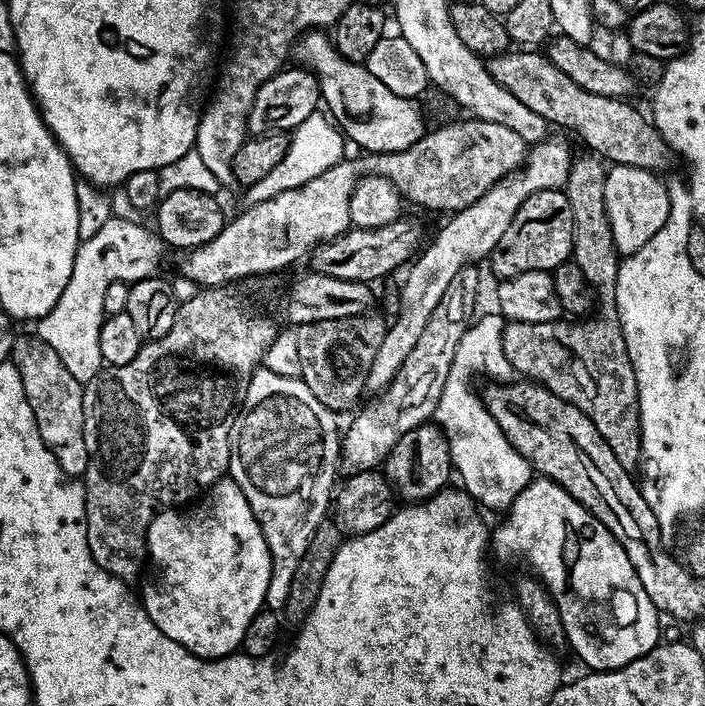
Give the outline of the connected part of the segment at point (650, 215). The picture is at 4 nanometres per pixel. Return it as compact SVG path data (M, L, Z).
M621 164L609 167L605 182L606 214L610 222L610 234L621 257L634 254L662 230L670 214L670 198L667 183L657 173Z

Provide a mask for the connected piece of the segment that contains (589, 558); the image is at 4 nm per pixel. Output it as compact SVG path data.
M534 478L514 498L507 509L504 521L490 536L490 548L500 560L508 560L513 556L516 560L525 560L537 580L548 587L548 592L558 606L558 614L562 614L562 626L568 635L568 647L580 655L580 660L592 670L621 668L638 658L642 658L651 648L661 643L661 613L656 611L654 602L642 590L642 582L638 582L638 574L634 566L630 566L630 558L626 558L626 550L594 518L578 503L562 486L553 480Z

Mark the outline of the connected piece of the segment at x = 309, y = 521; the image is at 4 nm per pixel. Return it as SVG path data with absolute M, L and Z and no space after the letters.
M263 366L257 368L256 373L250 378L248 389L244 395L244 403L240 405L240 411L234 418L234 426L230 430L230 458L228 459L227 475L240 487L242 494L246 494L246 498L250 502L250 510L254 510L254 518L258 518L260 529L265 534L270 534L268 536L268 549L272 559L272 569L270 570L270 582L266 586L266 598L264 599L264 603L269 609L283 609L286 597L290 594L290 582L294 579L294 570L298 567L298 558L304 553L304 548L310 546L310 538L314 538L314 530L318 530L320 523L329 515L330 505L334 500L334 489L338 484L340 442L342 439L341 429L339 427L336 429L336 420L337 417L334 413L326 406L322 406L322 402L318 402L318 398L314 398L314 394L306 386L306 382L299 376L274 374L274 370Z

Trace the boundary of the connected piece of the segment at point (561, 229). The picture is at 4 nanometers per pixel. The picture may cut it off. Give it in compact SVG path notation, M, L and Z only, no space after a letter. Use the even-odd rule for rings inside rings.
M551 188L530 194L530 198L518 206L518 214L514 214L510 226L506 226L506 234L498 238L498 246L494 246L490 263L495 279L509 280L530 270L551 273L571 257L574 232L574 212L570 210L564 190Z

